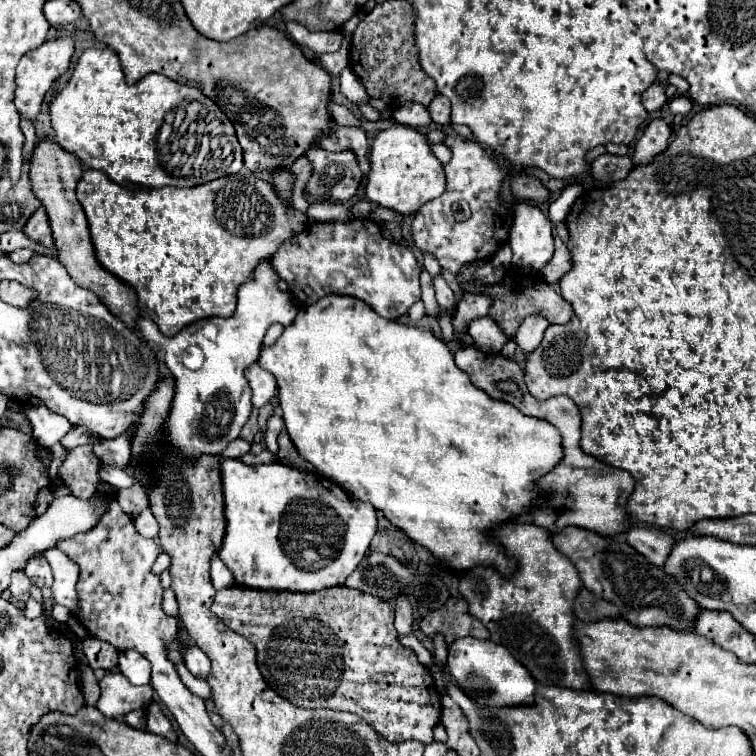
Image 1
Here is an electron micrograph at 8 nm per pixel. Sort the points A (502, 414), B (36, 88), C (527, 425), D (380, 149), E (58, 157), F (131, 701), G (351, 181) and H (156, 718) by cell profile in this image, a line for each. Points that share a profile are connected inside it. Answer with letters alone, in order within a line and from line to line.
A C
B
D
E
F
G
H

